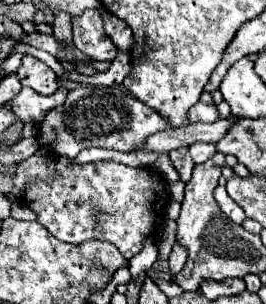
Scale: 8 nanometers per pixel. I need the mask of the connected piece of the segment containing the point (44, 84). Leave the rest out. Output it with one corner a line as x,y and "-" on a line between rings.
26,56
22,60
22,66
18,70
18,76
22,80
22,86
34,88
38,94
54,94
58,90
58,78
52,68
48,68
44,62
40,62
34,56

